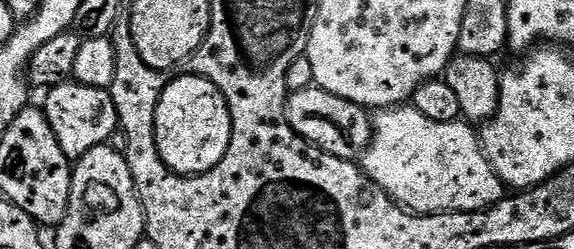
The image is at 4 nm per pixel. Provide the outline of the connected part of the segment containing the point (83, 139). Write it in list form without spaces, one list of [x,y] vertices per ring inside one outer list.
[[[69,80],[51,87],[42,103],[46,120],[50,120],[50,128],[54,128],[54,136],[58,136],[58,144],[62,152],[66,152],[69,160],[86,156],[90,148],[98,148],[111,143],[112,133],[117,133],[120,117],[114,108],[111,89],[90,88],[86,84]]]

